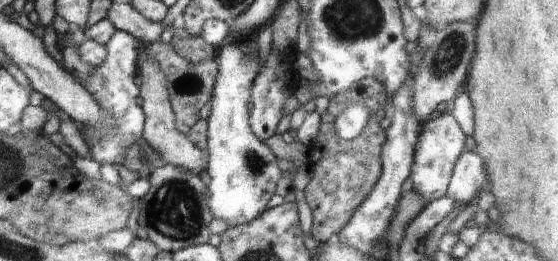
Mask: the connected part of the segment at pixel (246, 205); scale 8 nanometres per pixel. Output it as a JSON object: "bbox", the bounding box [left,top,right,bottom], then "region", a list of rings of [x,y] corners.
{"bbox":[206,33,283,228],"region":[[[257,33],[229,40],[219,48],[216,58],[219,74],[207,120],[206,196],[213,218],[223,220],[228,228],[245,224],[265,211],[283,173],[283,163],[251,130],[251,90],[261,68],[256,36]]]}

